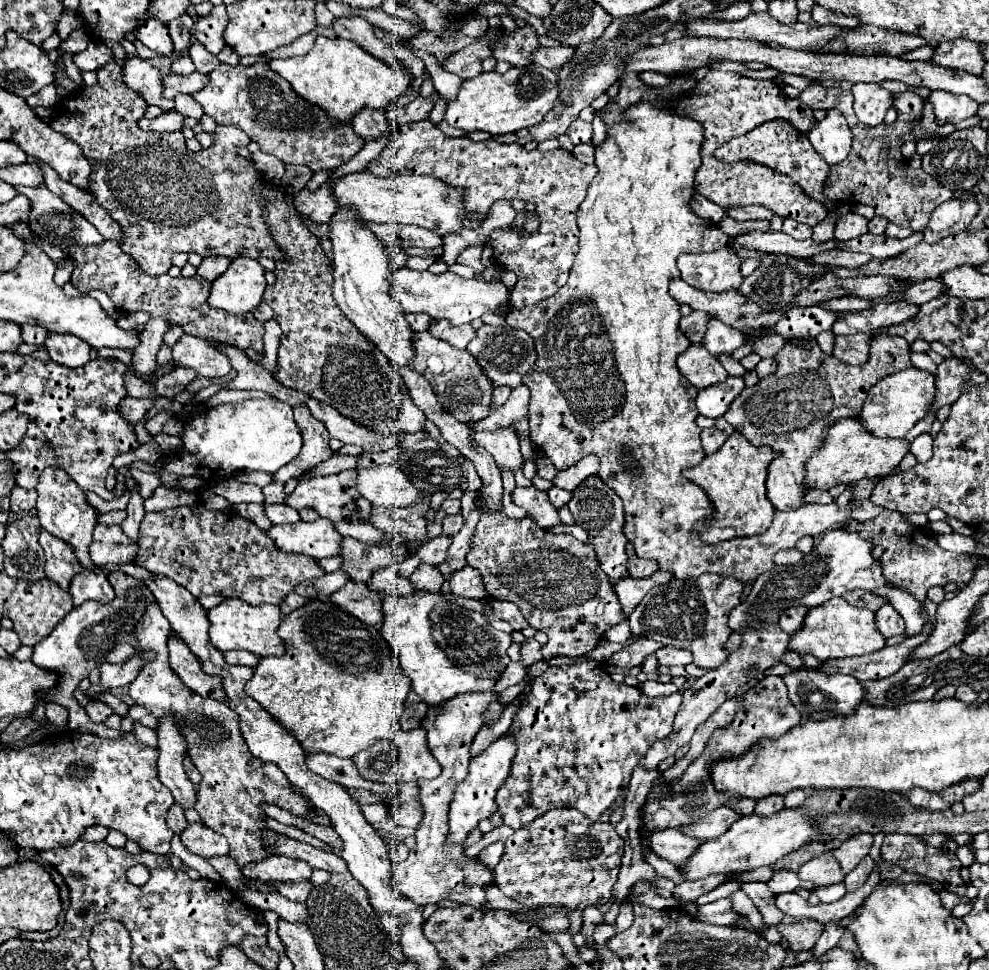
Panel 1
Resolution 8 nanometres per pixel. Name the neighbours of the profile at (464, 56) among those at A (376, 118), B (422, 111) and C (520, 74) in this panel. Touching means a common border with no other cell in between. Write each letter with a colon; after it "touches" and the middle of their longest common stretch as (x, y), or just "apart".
A: apart
B: apart
C: touches (473, 77)

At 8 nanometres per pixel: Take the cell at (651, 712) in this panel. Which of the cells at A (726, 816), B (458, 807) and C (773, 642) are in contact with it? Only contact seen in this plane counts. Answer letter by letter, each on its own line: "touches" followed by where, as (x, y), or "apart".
A: apart
B: touches (509, 770)
C: touches (670, 729)

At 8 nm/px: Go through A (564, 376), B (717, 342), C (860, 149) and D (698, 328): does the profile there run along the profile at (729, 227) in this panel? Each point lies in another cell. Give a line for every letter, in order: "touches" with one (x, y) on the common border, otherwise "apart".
A: touches (723, 232)
B: apart
C: apart
D: apart

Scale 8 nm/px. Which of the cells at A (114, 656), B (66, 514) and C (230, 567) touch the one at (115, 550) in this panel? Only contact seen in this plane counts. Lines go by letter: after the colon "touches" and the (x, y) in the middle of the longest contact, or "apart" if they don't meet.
A: apart
B: touches (89, 544)
C: touches (138, 551)

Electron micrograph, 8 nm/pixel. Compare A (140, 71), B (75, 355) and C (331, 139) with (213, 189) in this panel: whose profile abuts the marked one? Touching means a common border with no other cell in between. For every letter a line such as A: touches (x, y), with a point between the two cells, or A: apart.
A: touches (130, 87)
B: apart
C: touches (237, 127)

